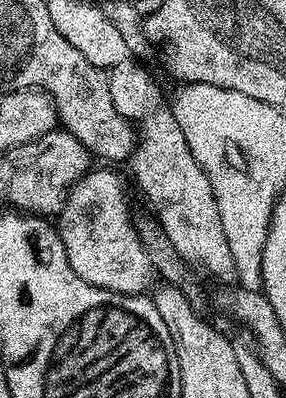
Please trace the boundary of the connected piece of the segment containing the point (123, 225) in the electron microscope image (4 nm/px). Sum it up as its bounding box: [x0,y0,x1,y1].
[57,167,153,295]

